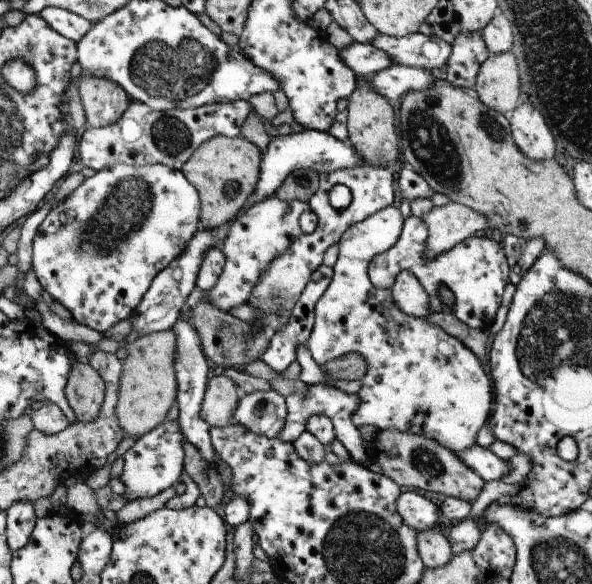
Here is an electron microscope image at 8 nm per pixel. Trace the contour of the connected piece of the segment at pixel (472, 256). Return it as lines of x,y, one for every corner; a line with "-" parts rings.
413,214
407,216
397,242
389,250
375,256
369,263
370,281
377,288
390,292
398,274
402,270
409,270
427,291
432,312
443,310
438,287
446,286
455,297
450,311
467,326
488,331
499,310
504,288
510,283
510,268
499,238
491,233
475,234
430,259
424,257
427,236
424,220

